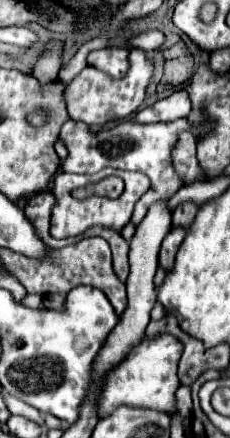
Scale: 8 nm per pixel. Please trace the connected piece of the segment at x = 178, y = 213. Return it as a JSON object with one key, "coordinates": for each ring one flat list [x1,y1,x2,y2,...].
{"coordinates":[[181,203,181,207,177,207,171,215,171,223,173,227,189,227,195,219,195,213,197,213,197,205,195,203]]}

